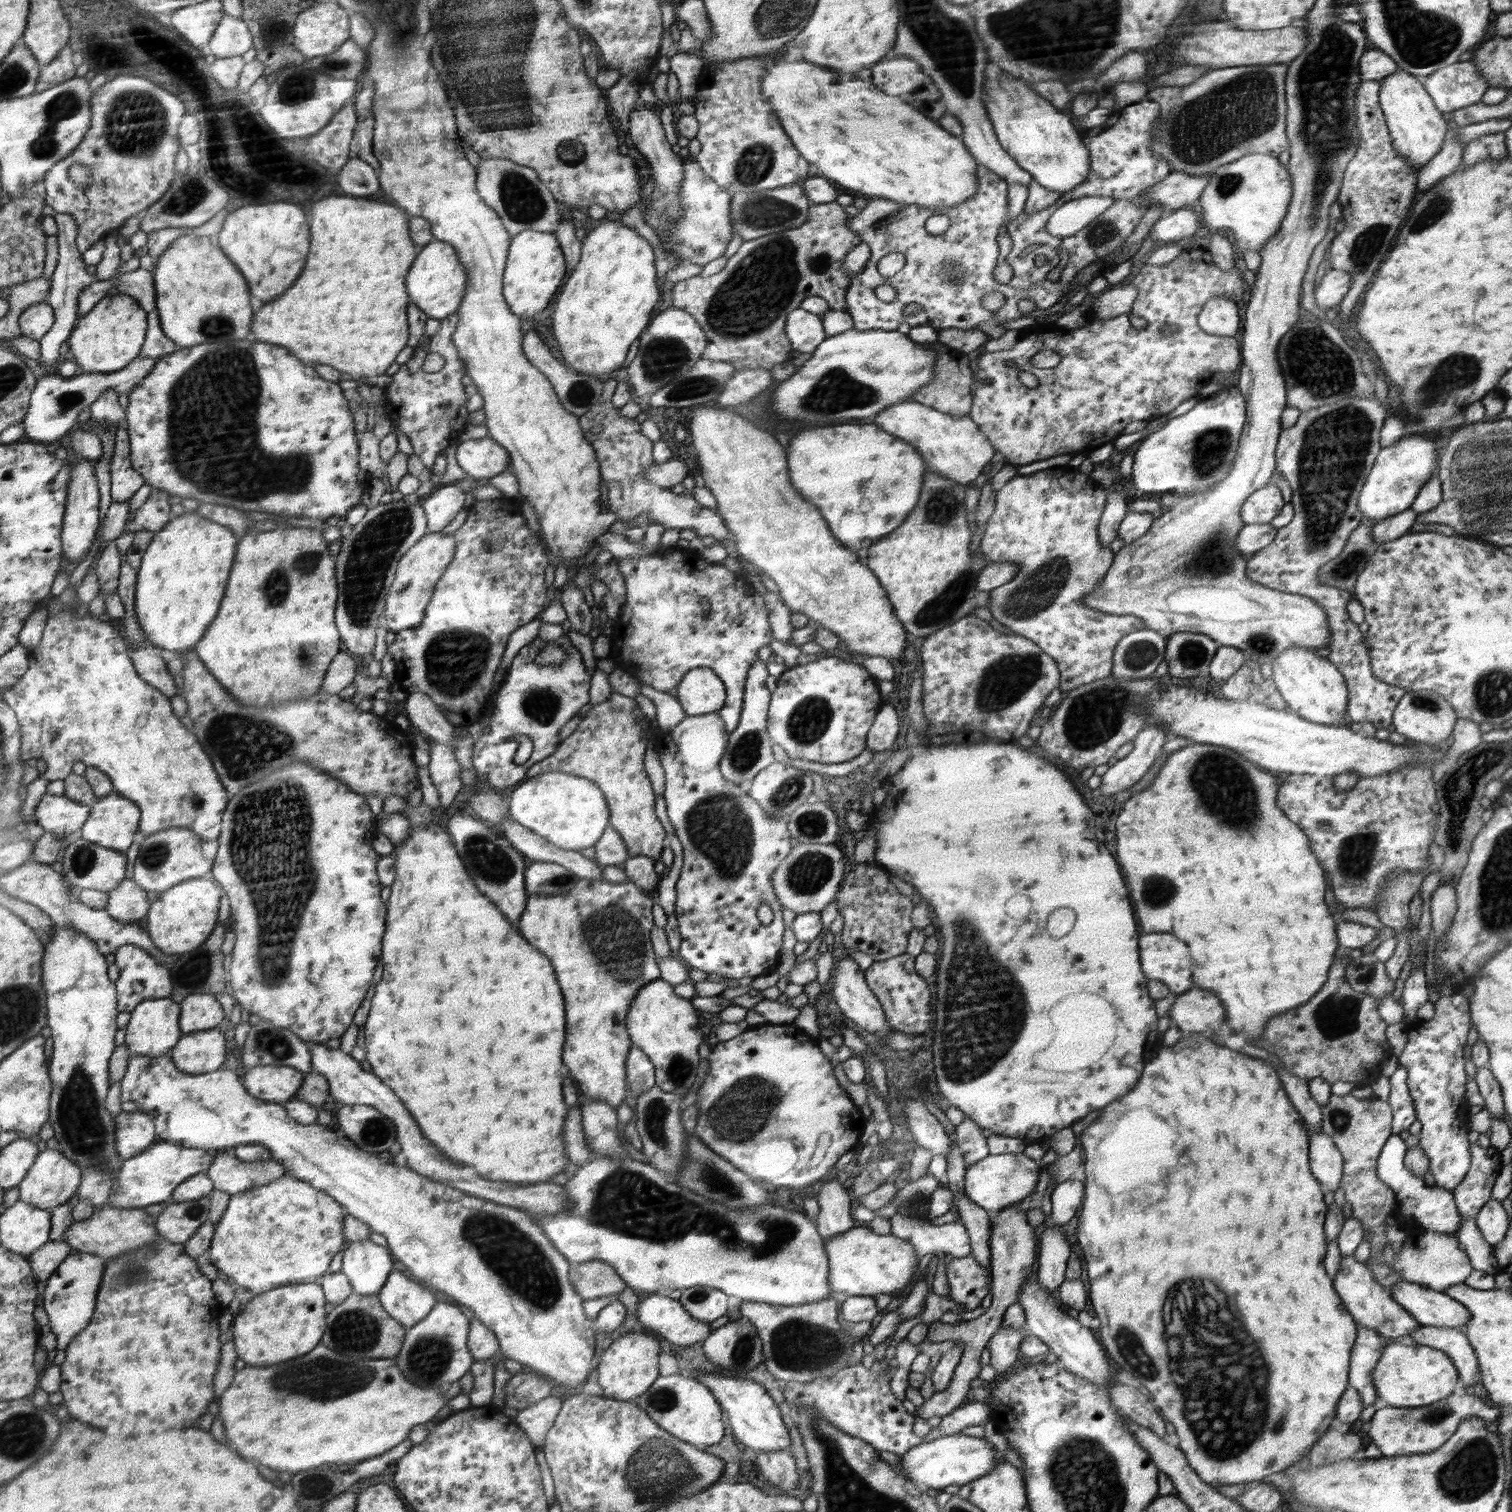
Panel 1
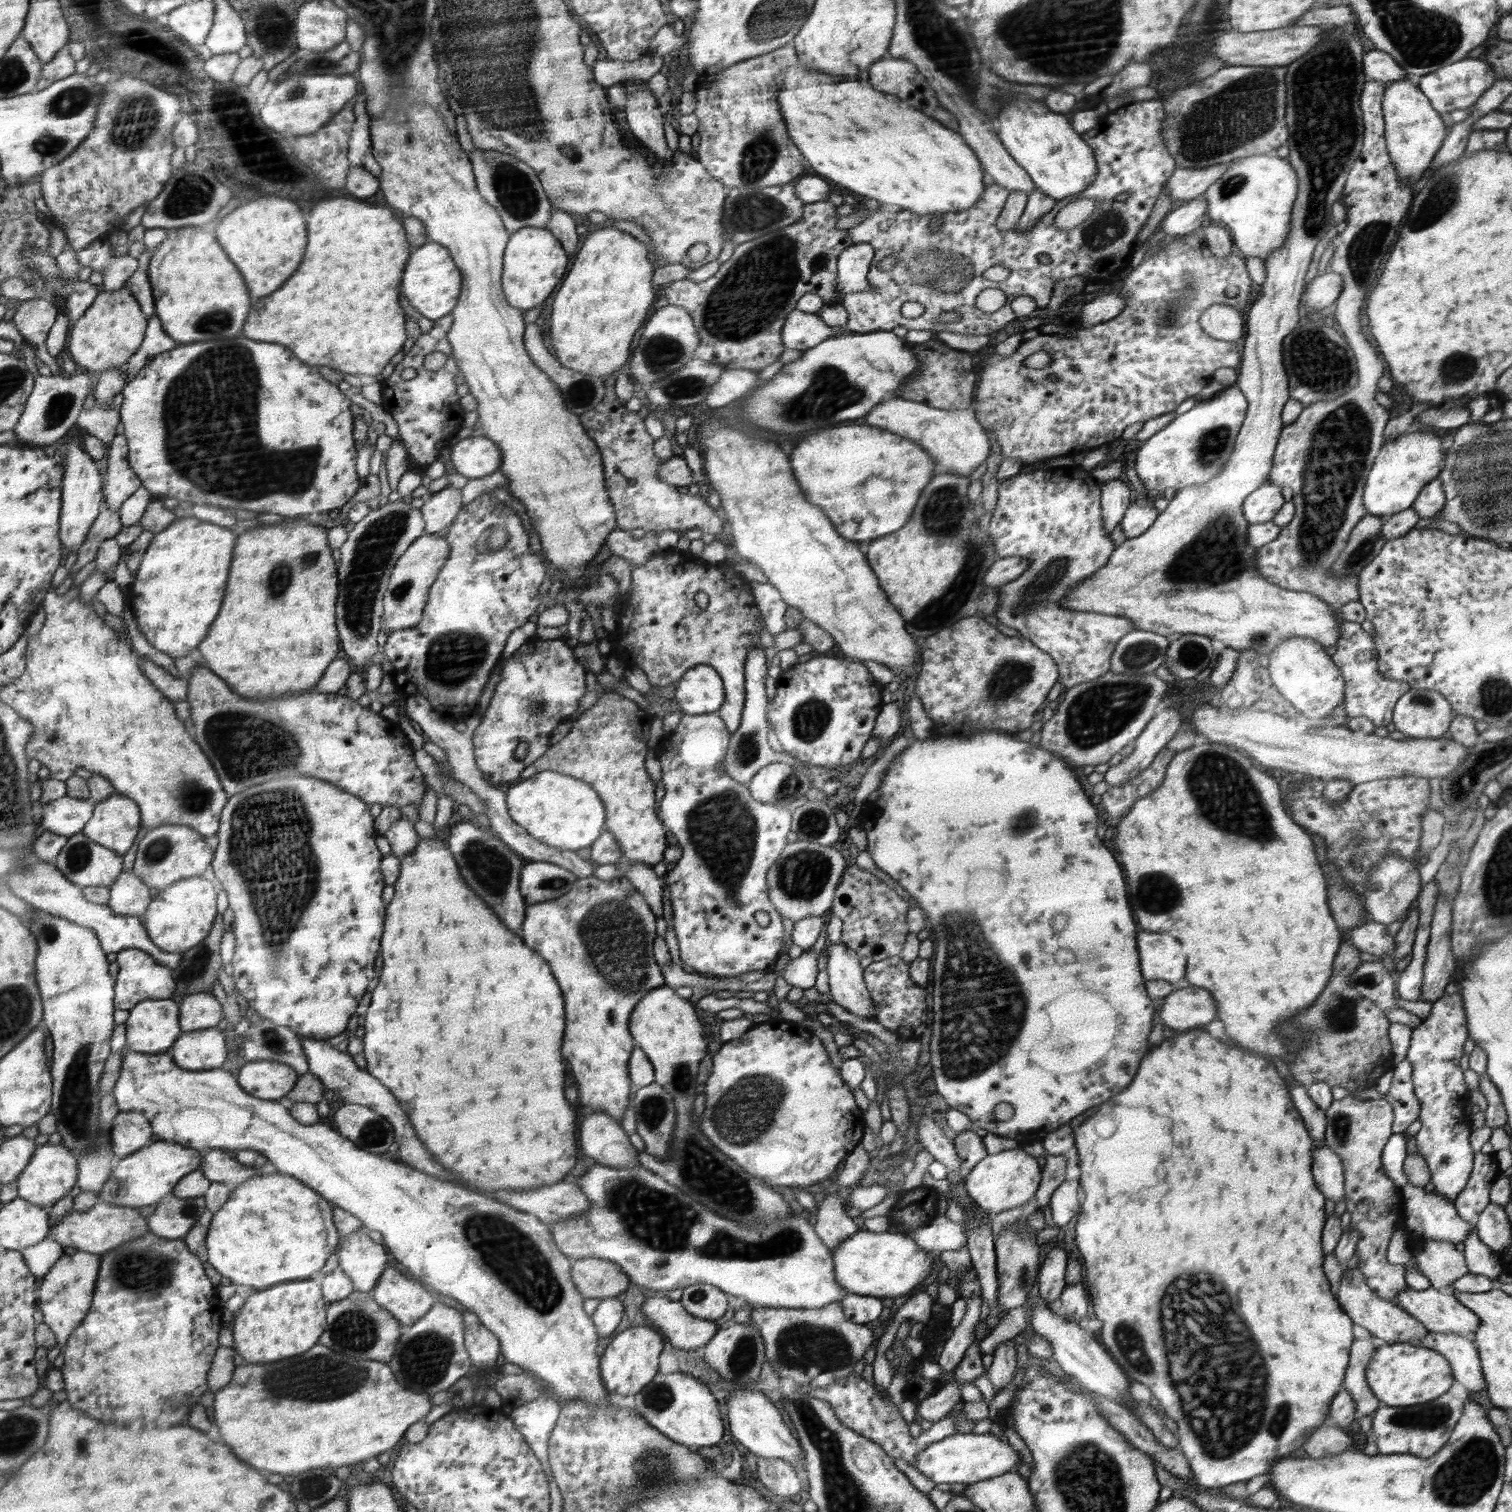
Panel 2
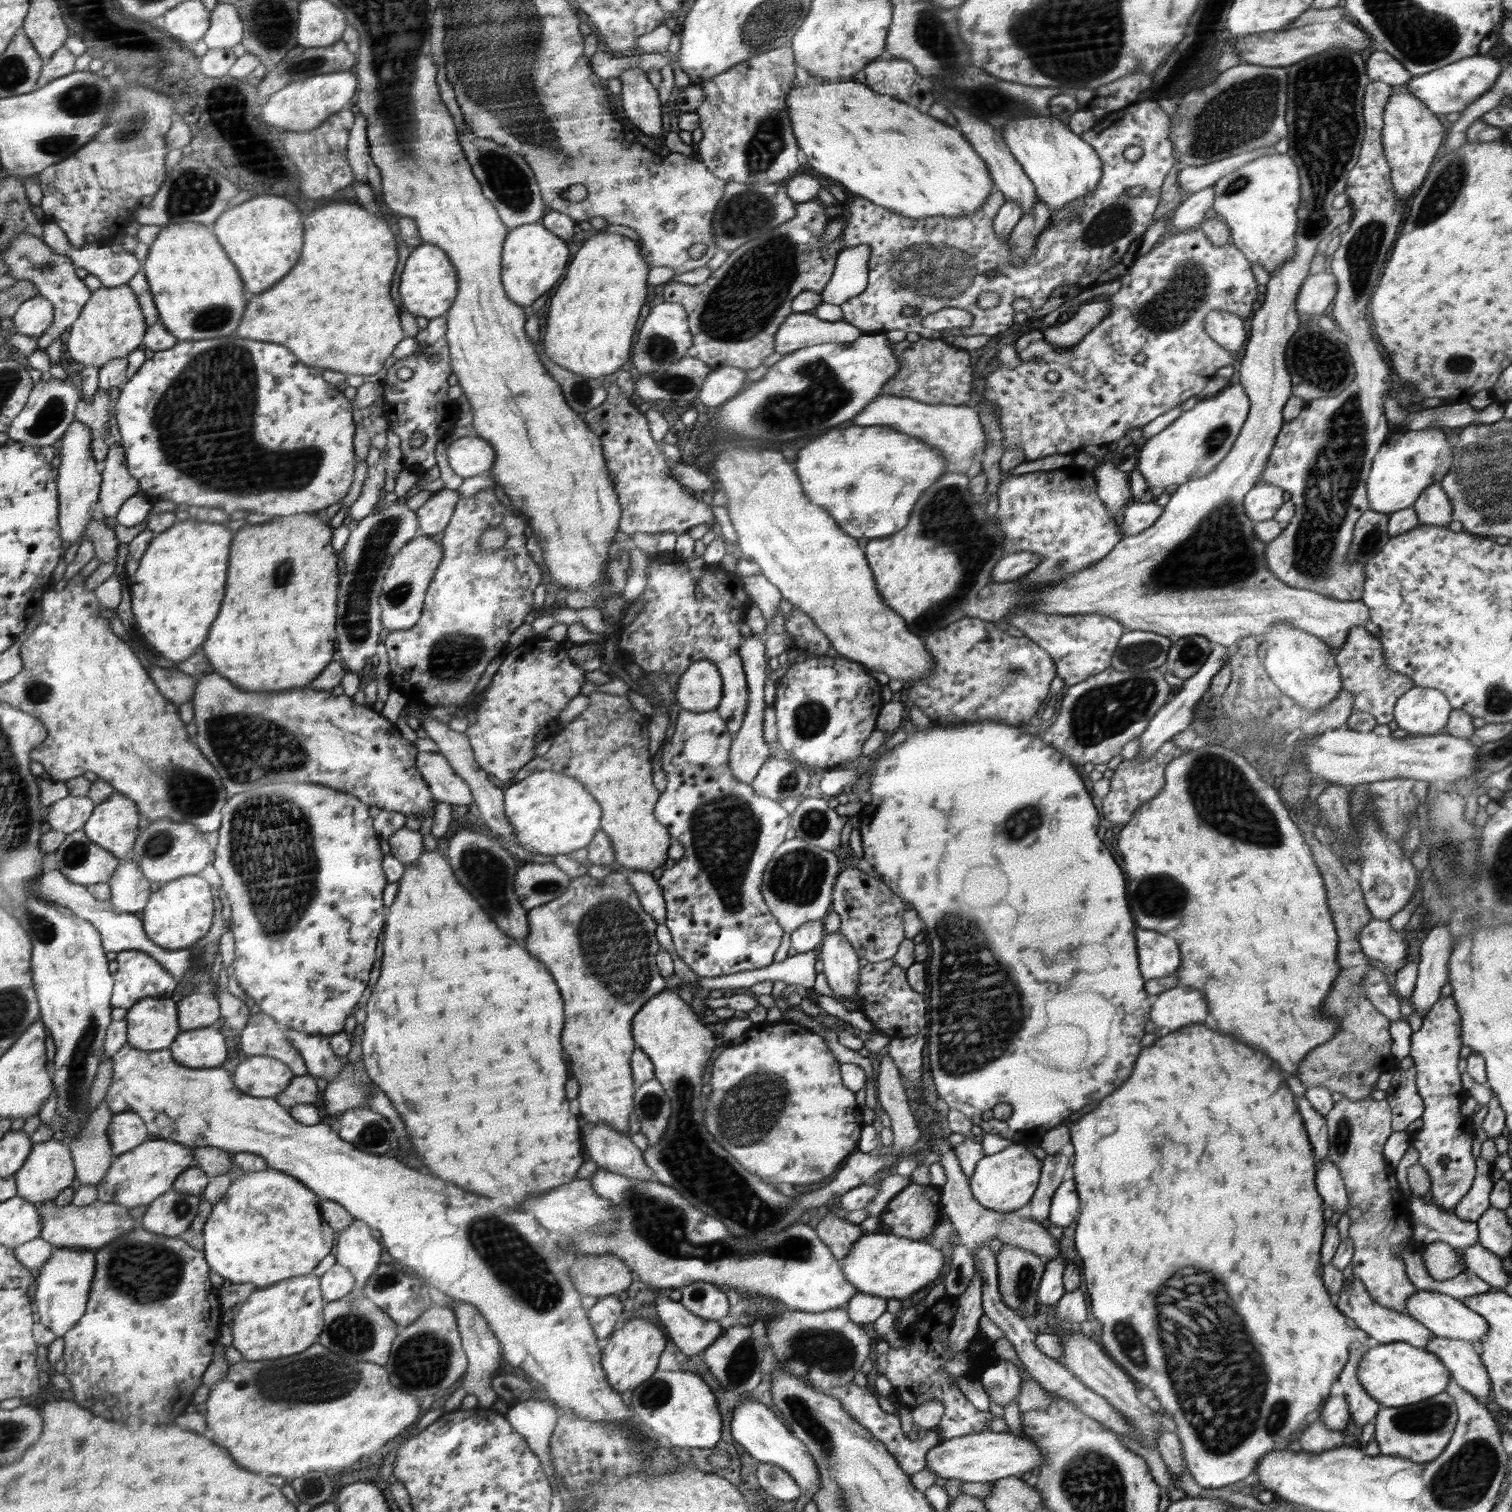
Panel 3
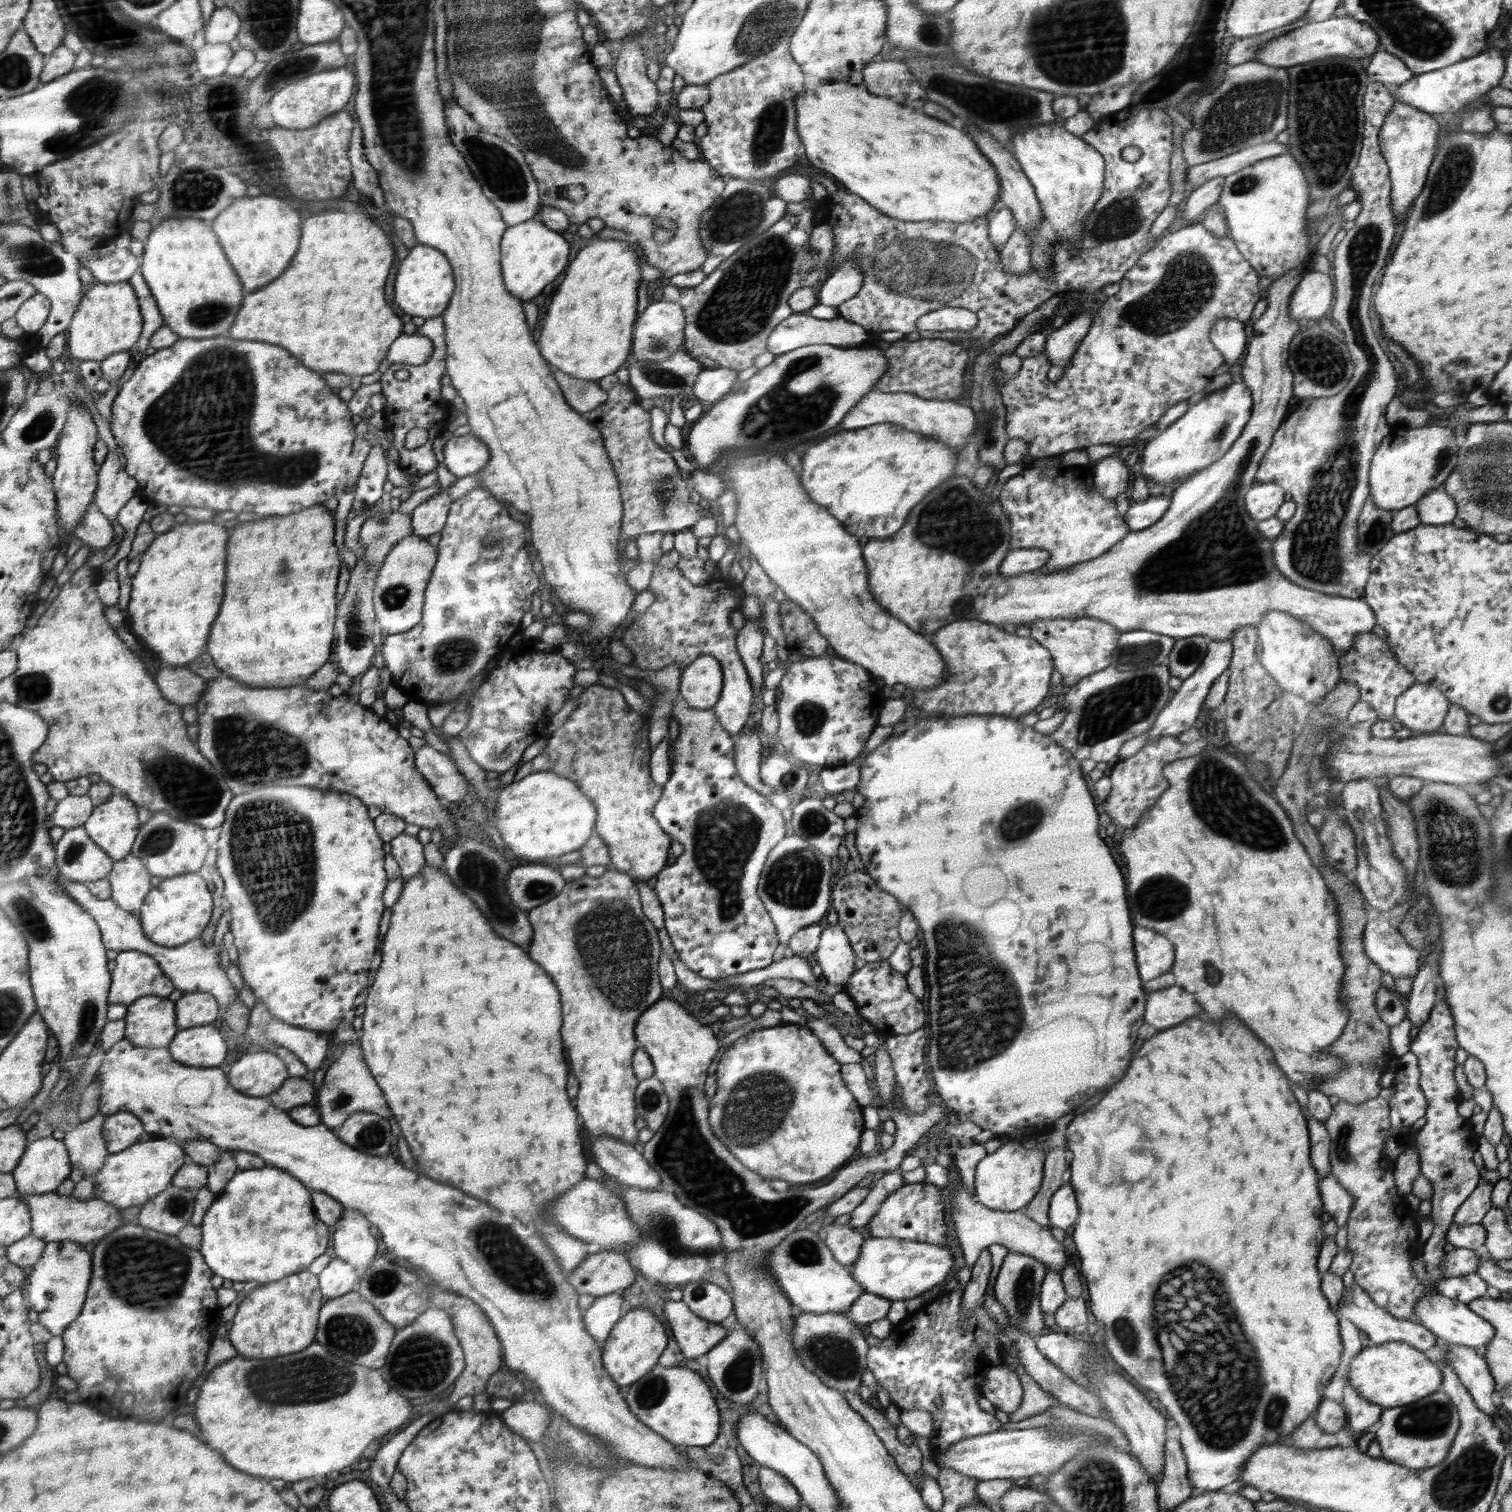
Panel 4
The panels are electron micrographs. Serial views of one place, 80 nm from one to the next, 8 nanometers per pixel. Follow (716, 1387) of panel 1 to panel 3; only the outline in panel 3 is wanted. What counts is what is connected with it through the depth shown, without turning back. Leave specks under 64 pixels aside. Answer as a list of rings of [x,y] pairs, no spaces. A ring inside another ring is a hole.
[[[750,1398],[737,1404],[732,1415],[733,1440],[748,1450],[748,1453],[759,1463],[774,1464],[788,1472],[798,1483],[800,1490],[813,1494],[820,1488],[819,1472],[816,1461],[806,1445],[799,1438],[792,1436],[790,1430],[776,1418],[776,1414],[768,1406]]]

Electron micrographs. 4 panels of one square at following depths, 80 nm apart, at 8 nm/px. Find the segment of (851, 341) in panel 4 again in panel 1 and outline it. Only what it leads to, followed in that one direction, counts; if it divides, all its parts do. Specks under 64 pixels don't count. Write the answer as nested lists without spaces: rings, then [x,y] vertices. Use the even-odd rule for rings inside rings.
[[[802,307],[787,315],[786,332],[793,350],[799,352],[811,353],[827,338],[822,316]]]

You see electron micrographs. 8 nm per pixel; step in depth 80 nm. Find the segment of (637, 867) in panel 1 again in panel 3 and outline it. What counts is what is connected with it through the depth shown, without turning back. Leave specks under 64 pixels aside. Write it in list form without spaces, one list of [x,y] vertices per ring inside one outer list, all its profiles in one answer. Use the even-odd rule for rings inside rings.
[[[628,871],[627,873],[630,876],[630,883],[639,893],[639,899],[642,901],[645,911],[653,916],[657,924],[664,923],[667,908],[659,882],[648,871]]]

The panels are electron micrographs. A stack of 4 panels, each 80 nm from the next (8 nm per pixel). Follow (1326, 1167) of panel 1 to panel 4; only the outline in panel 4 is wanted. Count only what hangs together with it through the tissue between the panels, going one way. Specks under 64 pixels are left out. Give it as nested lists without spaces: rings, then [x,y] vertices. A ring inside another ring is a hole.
[[[1332,1171],[1326,1175],[1326,1178],[1322,1178],[1320,1194],[1324,1200],[1324,1210],[1332,1214],[1332,1220],[1336,1221],[1338,1229],[1347,1228],[1353,1198],[1344,1187],[1339,1185]]]

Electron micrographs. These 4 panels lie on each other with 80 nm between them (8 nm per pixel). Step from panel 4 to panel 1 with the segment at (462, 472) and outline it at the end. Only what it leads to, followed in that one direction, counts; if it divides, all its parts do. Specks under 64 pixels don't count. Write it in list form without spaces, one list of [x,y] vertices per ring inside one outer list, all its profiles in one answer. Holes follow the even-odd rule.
[[[489,436],[459,441],[456,458],[460,468],[472,479],[492,479],[504,473],[511,456],[507,449]]]

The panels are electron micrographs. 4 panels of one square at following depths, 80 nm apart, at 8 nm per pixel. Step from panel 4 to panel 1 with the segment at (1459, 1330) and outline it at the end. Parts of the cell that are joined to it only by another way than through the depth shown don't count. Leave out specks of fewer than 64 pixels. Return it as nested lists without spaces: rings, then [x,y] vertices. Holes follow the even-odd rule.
[[[1408,1281],[1390,1287],[1391,1297],[1422,1325],[1465,1328],[1467,1308],[1443,1291]]]

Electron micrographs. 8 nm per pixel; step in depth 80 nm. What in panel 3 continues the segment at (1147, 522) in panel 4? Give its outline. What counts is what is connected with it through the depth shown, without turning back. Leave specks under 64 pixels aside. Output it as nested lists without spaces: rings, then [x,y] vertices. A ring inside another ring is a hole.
[[[1154,500],[1152,502],[1133,502],[1131,501],[1124,513],[1124,521],[1121,529],[1123,536],[1136,536],[1158,520],[1164,507],[1158,506]]]

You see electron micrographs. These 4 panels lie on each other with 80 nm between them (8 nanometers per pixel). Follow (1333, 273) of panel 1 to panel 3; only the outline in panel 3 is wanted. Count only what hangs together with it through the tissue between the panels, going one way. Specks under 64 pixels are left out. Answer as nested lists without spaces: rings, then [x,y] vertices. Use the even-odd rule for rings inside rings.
[[[1328,270],[1309,274],[1299,290],[1296,299],[1297,312],[1304,314],[1323,314],[1333,302],[1337,293],[1337,278]]]

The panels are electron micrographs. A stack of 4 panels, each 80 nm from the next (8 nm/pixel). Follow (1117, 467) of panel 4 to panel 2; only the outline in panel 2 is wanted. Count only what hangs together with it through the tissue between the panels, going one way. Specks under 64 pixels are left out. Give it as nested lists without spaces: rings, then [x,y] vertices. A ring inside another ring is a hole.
[[[1118,479],[1104,482],[1103,487],[1103,516],[1108,535],[1116,529],[1125,515],[1126,509],[1135,499],[1135,492]]]

